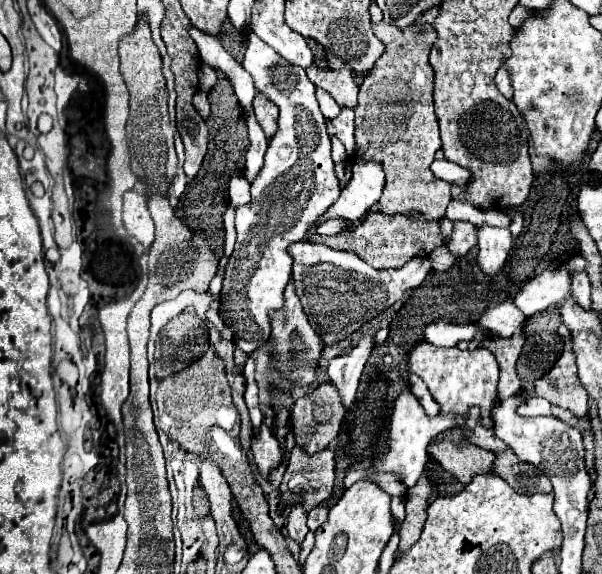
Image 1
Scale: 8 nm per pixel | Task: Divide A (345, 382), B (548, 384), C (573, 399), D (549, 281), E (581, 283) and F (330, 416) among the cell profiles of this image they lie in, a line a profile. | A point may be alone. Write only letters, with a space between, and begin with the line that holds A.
A
B C
D
E
F

